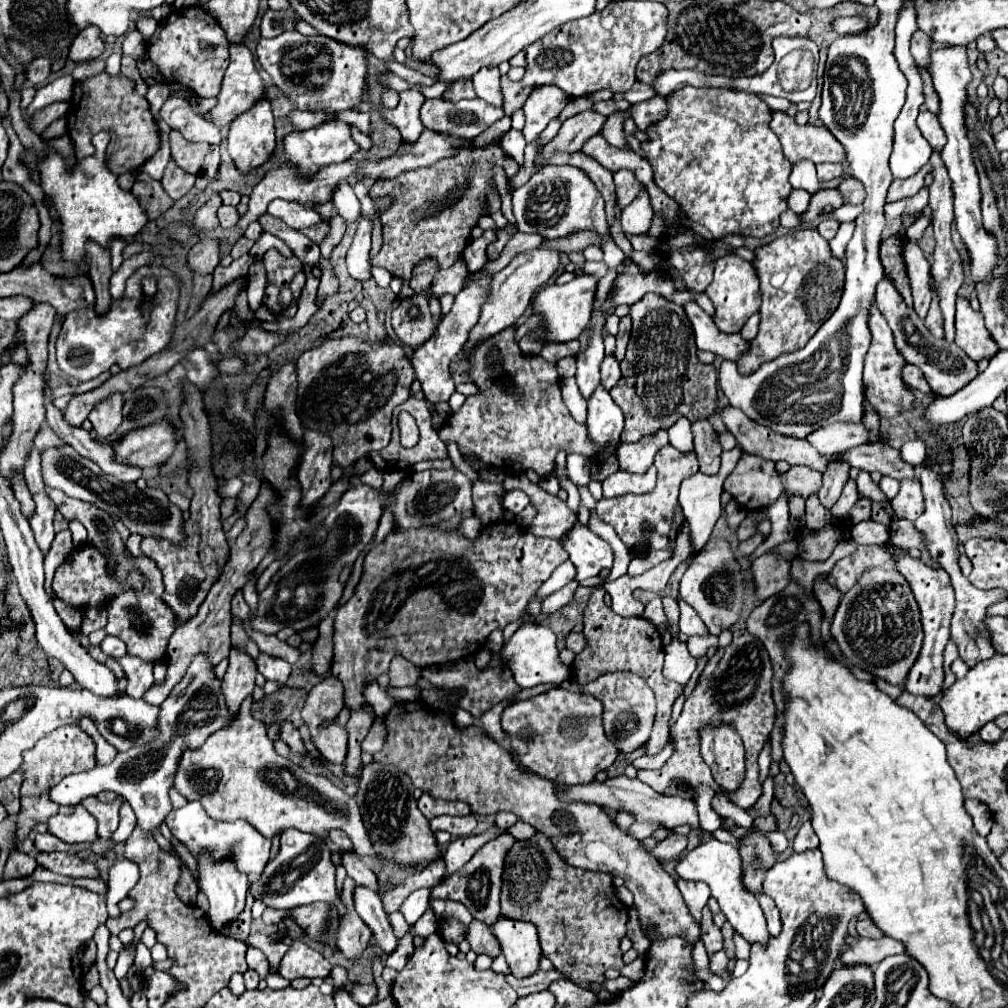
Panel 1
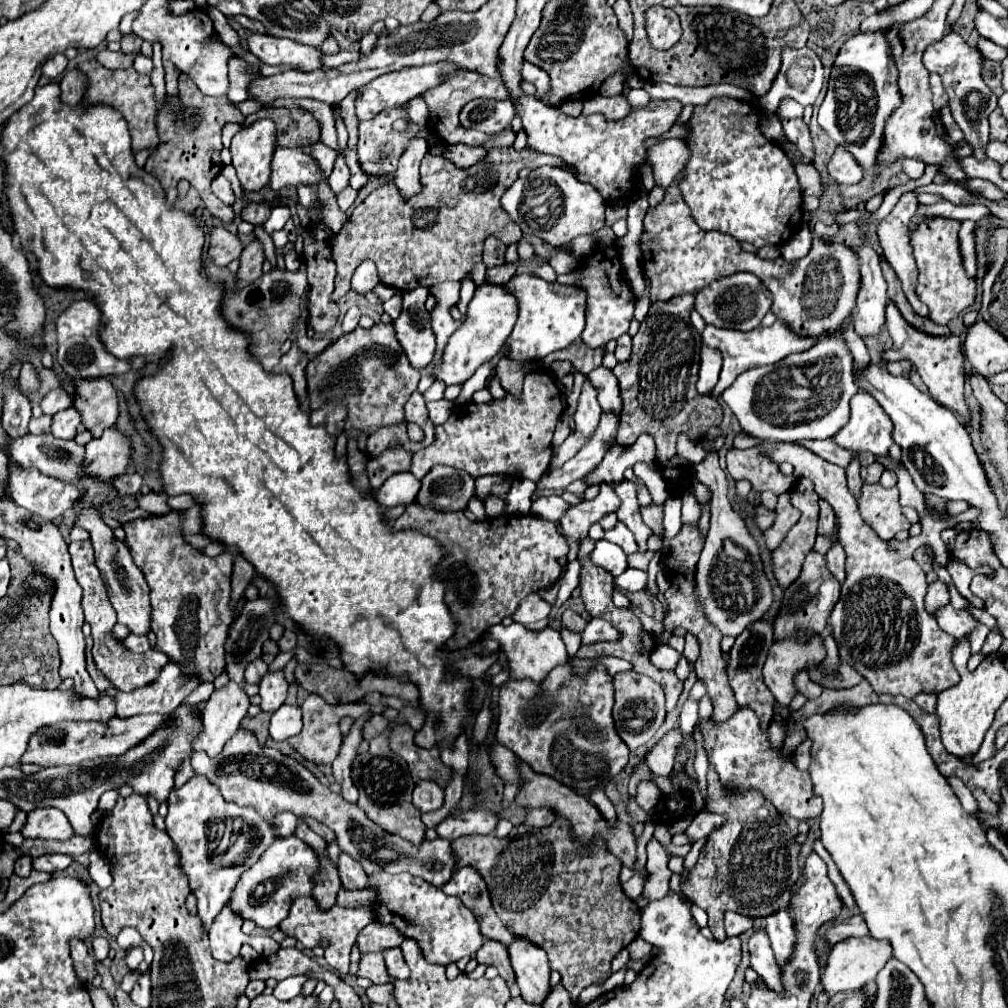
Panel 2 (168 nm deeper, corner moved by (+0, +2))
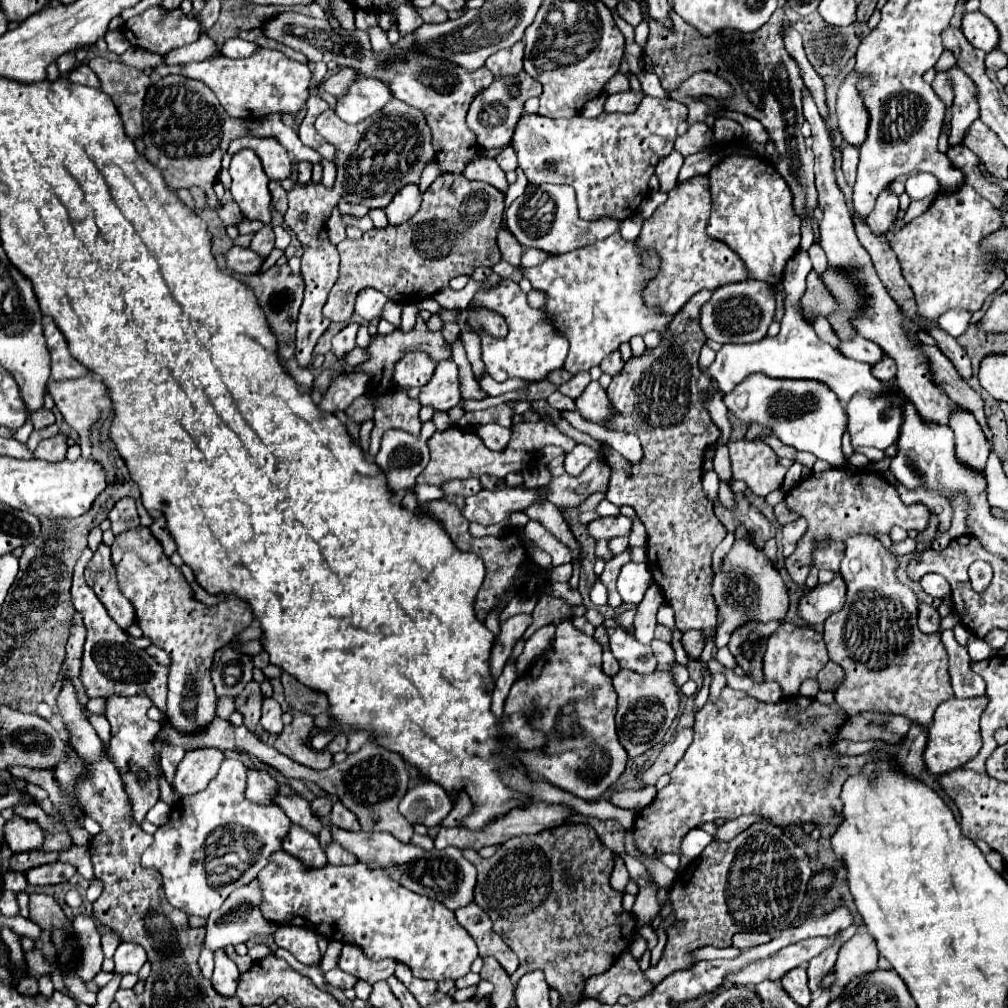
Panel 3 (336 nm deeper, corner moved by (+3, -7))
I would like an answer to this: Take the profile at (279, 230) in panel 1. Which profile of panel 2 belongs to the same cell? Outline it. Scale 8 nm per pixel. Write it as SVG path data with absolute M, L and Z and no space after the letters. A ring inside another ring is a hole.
M249 202L243 210L241 210L241 220L251 222L251 224L263 224L271 214L271 208L267 204L255 204Z

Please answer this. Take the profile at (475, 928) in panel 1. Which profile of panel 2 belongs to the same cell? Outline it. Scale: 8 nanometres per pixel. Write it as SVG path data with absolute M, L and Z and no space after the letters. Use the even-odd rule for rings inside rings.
M485 940L485 944L477 952L477 962L487 964L487 966L495 966L499 970L499 976L507 982L511 996L519 996L519 988L515 984L513 968L509 964L509 954L507 954L507 948L503 944L499 944L495 940Z

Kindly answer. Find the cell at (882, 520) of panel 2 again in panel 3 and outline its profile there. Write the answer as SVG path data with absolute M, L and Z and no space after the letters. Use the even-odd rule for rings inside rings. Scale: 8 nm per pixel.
M832 469L832 471L824 471L818 475L814 473L806 477L786 493L788 509L808 521L808 529L798 541L796 551L784 561L784 567L796 585L804 585L808 577L808 567L812 563L810 553L812 553L814 541L822 541L822 539L842 541L846 539L846 535L852 535L852 533L890 535L894 525L906 531L910 529L922 531L926 527L930 517L930 511L926 509L926 505L904 505L896 487L892 487L879 474L874 471L862 471L862 469L852 473Z

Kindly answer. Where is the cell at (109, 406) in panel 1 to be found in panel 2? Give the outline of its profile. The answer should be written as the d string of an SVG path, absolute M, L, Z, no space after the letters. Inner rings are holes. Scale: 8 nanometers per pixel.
M71 378L73 380L73 408L79 410L83 426L99 438L105 428L117 422L119 404L117 392L107 378Z

